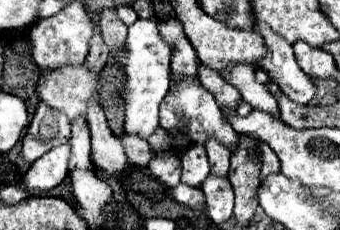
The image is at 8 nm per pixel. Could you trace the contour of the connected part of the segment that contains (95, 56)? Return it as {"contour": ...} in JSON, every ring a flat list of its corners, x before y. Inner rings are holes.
{"contour":[[96,27,96,33,94,33,94,37,92,37,92,47,90,47,90,53,88,53,88,57,86,57,86,65,88,65,94,73,100,73,100,71,104,69,108,57,110,57,110,51,106,49,106,45,104,45,100,33,98,33,98,27]]}

